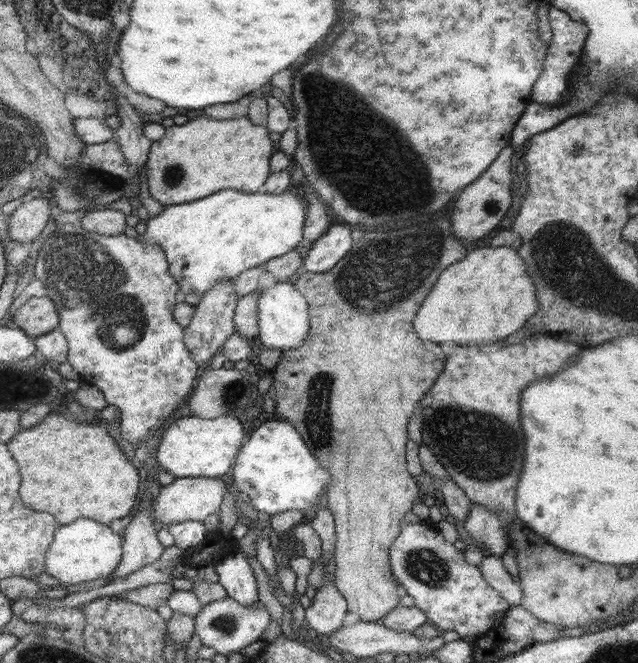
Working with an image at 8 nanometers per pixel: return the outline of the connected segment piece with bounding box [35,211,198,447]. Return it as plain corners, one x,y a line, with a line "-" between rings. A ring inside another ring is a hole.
64,212
60,216
68,218
68,216
76,216
78,220
56,220
56,228
52,228
52,232
48,232
48,239
45,240
37,263
35,264
35,276
47,288
47,296
56,301
61,313
61,323
59,328
69,338
71,348
69,362
74,370
78,372
83,383
88,383
96,388
100,388
104,392
104,398
108,405
112,405
119,411
121,416
120,430
124,440
132,442
133,446
140,442
146,442
156,428
168,420
168,416
174,414
176,408
180,408
180,404
190,396
192,388
194,388
194,380
198,376
198,366
195,360
192,359
191,352
184,344
183,340
183,325
172,318
172,312
175,312
176,307
176,292
178,292
178,284
176,277
170,275
168,271
168,260
164,255
164,249
158,243
142,243
140,239
128,237
126,234
116,234
116,236
106,236
99,232
90,232
84,228
84,213

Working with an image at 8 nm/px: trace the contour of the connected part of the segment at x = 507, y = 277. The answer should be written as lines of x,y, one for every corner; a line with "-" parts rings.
489,246
469,252
464,260
460,260
460,264
452,264
452,268
448,268
448,272
440,276
440,284
436,284
432,290
434,288
436,292
428,292
427,300
424,300
414,323
420,338
439,345
444,342
454,342
457,346
500,342
526,326
527,320
540,308
538,292
526,272
526,264
510,246

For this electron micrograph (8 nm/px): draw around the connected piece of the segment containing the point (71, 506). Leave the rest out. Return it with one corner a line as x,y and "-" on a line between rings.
52,413
44,424
18,434
9,442
16,460
22,466
24,484
21,494
32,509
40,508
42,512
52,512
62,524
72,524
76,518
90,518
102,525
124,519
132,506
136,504
136,494
140,490
140,476
134,464
122,454
114,438
102,426
84,426
78,420
72,422
68,414

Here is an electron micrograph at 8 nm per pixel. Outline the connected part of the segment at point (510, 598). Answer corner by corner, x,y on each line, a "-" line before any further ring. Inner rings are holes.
483,560
480,564
480,573
483,574
484,581
496,589
496,592
504,597
504,600
507,600
513,606
521,604
524,598
524,590
520,584
514,582
502,560

